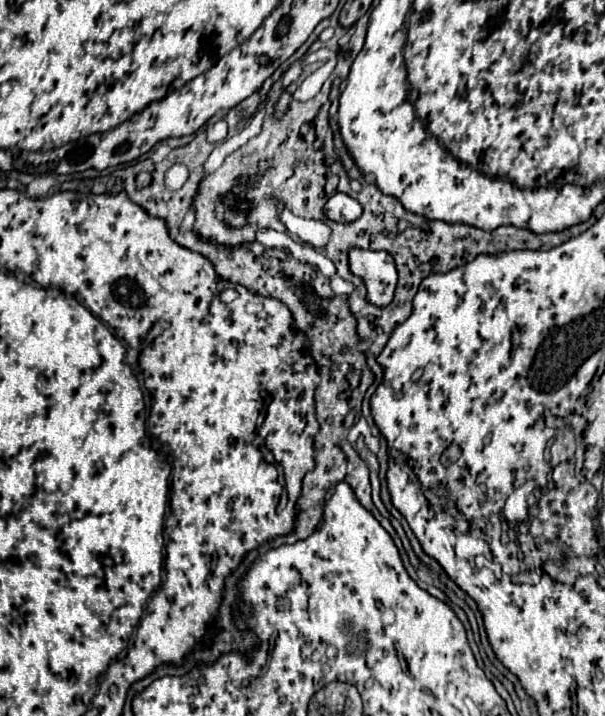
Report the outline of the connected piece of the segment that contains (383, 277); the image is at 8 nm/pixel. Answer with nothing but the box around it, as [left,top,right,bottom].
[349,248,397,306]

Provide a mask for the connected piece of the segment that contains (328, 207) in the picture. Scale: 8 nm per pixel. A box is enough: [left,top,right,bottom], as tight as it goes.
[325,192,363,224]

